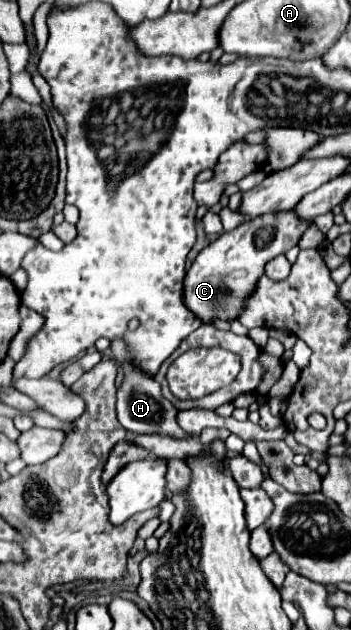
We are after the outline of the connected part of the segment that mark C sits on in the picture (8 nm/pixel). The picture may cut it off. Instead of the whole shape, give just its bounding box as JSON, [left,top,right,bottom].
[183,211,309,323]

